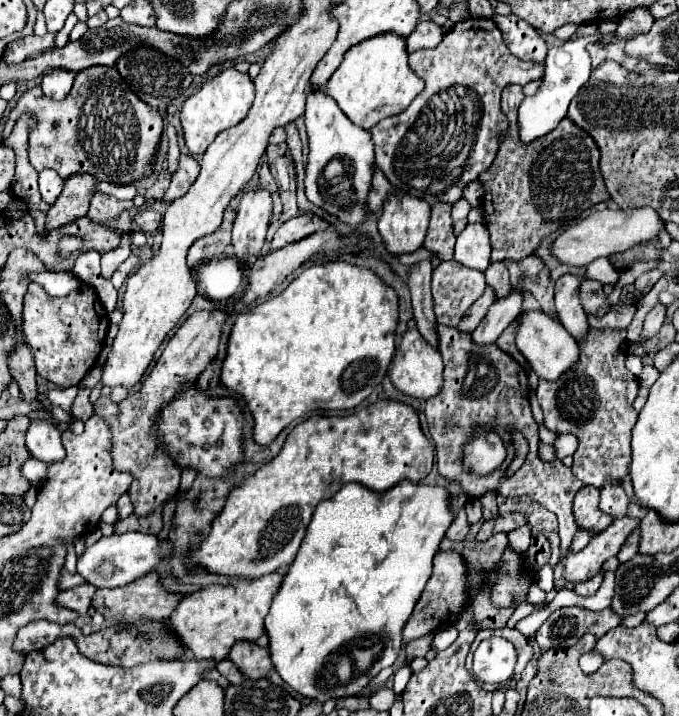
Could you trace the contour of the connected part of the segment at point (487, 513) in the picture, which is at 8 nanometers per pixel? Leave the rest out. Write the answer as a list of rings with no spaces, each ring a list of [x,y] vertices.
[[[493,490],[493,492],[485,492],[479,500],[481,500],[481,504],[483,504],[483,520],[489,520],[489,518],[493,518],[493,516],[497,516],[497,502],[495,502],[495,496],[497,492]]]

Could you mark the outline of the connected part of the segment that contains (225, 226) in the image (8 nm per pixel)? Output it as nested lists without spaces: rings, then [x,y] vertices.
[[[227,208],[223,224],[219,226],[219,230],[211,236],[197,240],[193,244],[193,248],[189,250],[189,268],[195,270],[203,260],[209,260],[209,258],[223,254],[223,250],[231,244],[231,222],[233,220],[235,220],[235,210]]]

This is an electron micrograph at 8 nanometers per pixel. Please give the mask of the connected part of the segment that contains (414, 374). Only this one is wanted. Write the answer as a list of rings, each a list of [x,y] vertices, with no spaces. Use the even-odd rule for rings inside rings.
[[[407,330],[401,336],[401,342],[393,354],[393,362],[389,368],[389,378],[393,382],[393,386],[413,398],[419,400],[427,400],[433,398],[441,392],[443,386],[443,360],[441,354],[417,332],[417,330]]]

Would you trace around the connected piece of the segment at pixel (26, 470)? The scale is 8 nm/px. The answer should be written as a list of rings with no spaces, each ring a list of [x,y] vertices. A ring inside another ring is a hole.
[[[29,458],[25,464],[23,464],[23,474],[27,476],[27,480],[31,482],[33,488],[39,488],[47,476],[47,464],[37,460],[37,458]]]

